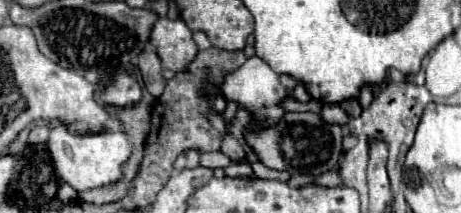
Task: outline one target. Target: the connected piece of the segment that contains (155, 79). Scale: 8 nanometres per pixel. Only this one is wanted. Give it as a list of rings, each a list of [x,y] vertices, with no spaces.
[[[146,47],[140,55],[138,55],[138,69],[142,73],[144,85],[146,89],[154,95],[160,97],[162,89],[164,89],[164,79],[162,79],[162,63],[158,59],[158,55],[154,53],[152,47]]]

